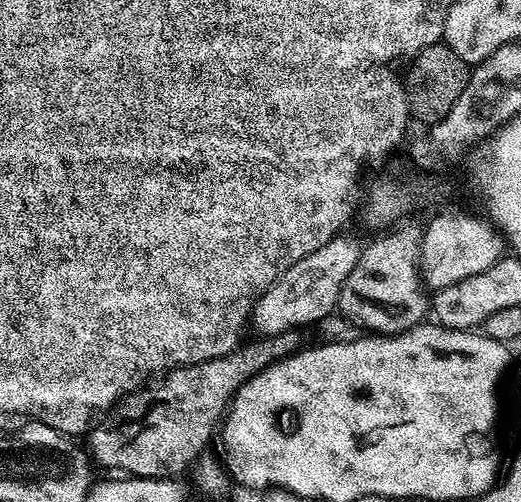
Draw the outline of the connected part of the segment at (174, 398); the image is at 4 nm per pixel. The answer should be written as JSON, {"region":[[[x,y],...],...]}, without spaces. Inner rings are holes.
{"region":[[[298,330],[259,336],[254,339],[256,342],[240,345],[220,358],[166,371],[156,386],[148,385],[128,394],[99,427],[96,425],[90,431],[90,457],[96,463],[99,461],[107,472],[122,472],[136,478],[174,479],[210,444],[215,425],[224,421],[231,399],[247,379],[260,374],[272,362],[296,353],[304,345],[303,336]]]}

